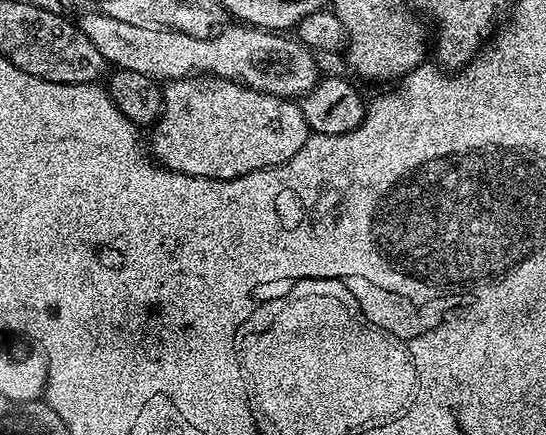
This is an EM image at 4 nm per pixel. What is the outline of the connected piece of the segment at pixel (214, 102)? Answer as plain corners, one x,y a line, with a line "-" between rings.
198,75
170,81
163,89
164,99
157,124
152,126
151,153
164,168
172,173
192,177
206,177
212,181
230,181
251,171
270,169
287,163
307,143
311,130
296,100
260,93
226,77

